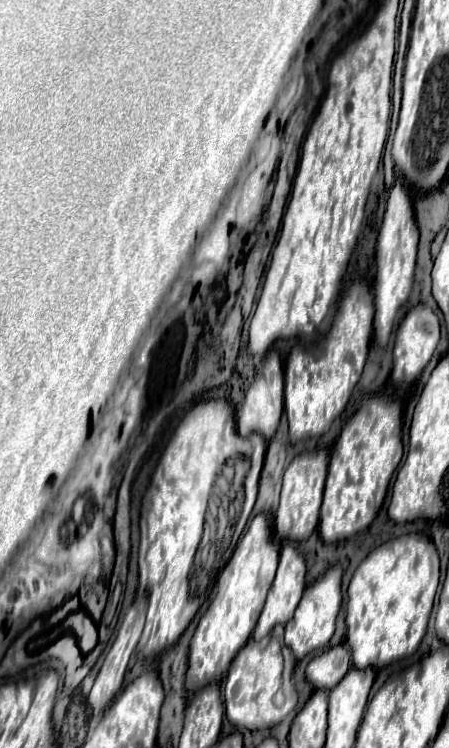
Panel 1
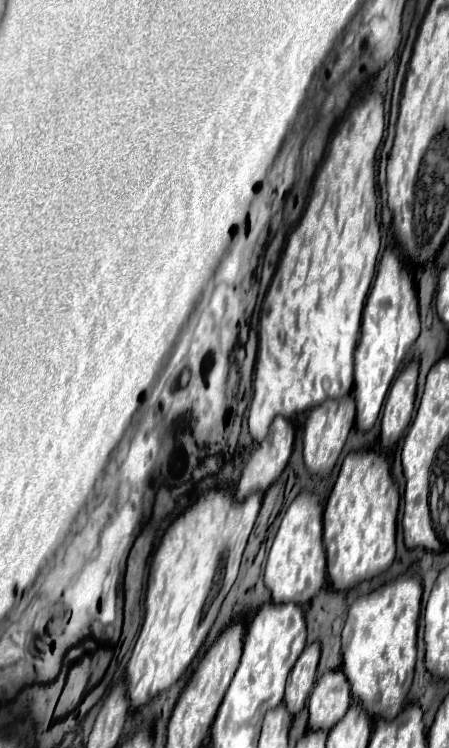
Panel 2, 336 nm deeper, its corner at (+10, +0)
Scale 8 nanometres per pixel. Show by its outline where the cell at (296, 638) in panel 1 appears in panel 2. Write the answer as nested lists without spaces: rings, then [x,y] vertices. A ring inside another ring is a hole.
[[[312,643],[302,651],[300,659],[290,671],[290,677],[286,683],[286,697],[284,697],[284,705],[290,711],[290,715],[296,715],[306,707],[310,691],[314,689],[314,683],[316,683],[318,659],[320,659],[320,645]]]

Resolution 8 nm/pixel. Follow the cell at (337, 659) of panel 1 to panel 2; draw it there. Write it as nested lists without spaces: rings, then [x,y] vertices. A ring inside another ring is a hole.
[[[340,669],[324,673],[310,693],[310,729],[330,731],[350,707],[350,685]]]

